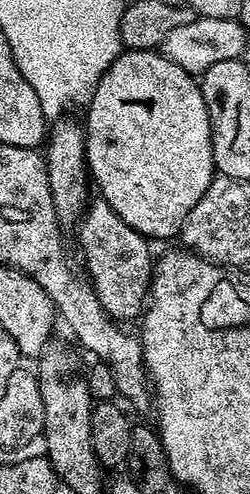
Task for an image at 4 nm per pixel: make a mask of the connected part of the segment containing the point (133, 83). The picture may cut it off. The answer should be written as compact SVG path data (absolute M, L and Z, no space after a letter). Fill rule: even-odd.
M125 50L114 60L109 71L99 80L93 97L87 103L87 109L89 109L89 115L83 118L83 125L87 135L85 140L85 160L91 175L92 185L95 187L96 193L97 190L101 193L98 194L100 201L111 204L111 208L115 208L115 212L119 216L119 220L123 220L123 224L135 228L135 232L139 232L147 239L176 239L181 233L191 208L195 208L195 204L199 204L203 192L207 192L207 188L215 177L215 167L213 165L213 129L209 123L207 104L201 95L198 79L183 68L179 68L179 64L171 64L171 60L164 58L157 50Z

